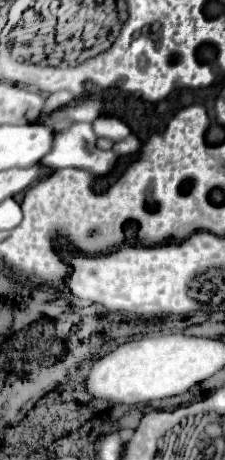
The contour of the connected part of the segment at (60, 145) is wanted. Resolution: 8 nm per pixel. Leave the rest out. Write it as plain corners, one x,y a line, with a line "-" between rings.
75,122
71,128
55,134
53,150
51,150
51,154
47,154
41,160
41,164
49,166
53,170
77,168
77,170
87,170
93,176
105,176
105,174
109,174
114,169
119,158
136,153
140,146
141,140
139,138
126,138
121,142
115,143
111,150
101,150
101,148
97,148
97,138
95,138
95,132
91,130
91,124

